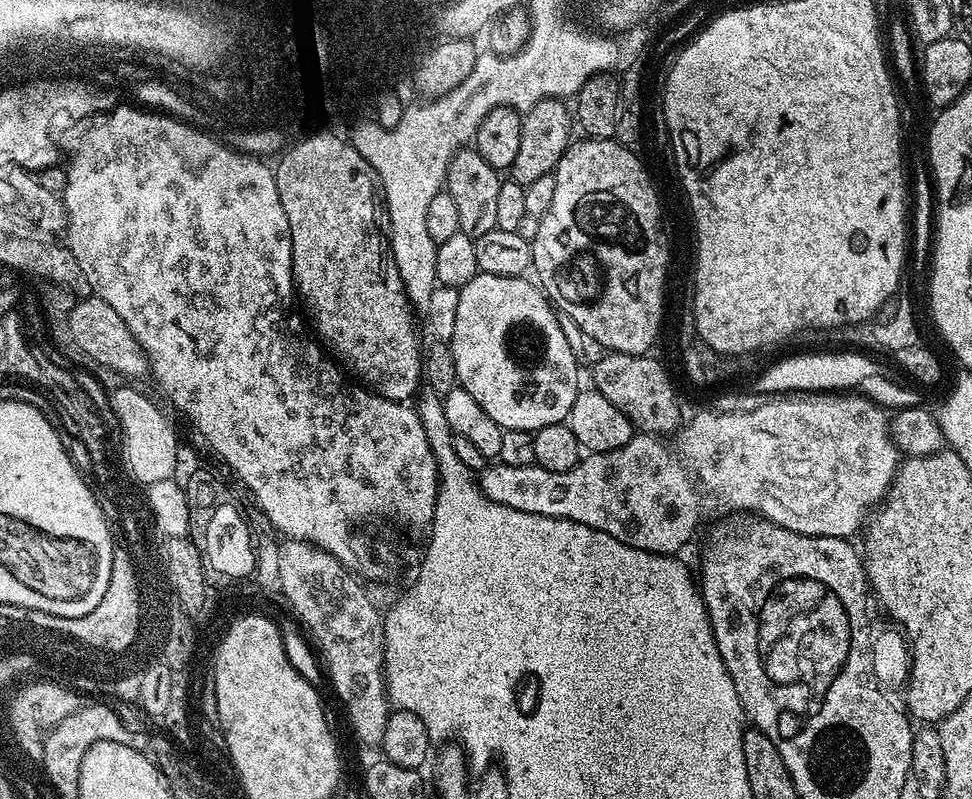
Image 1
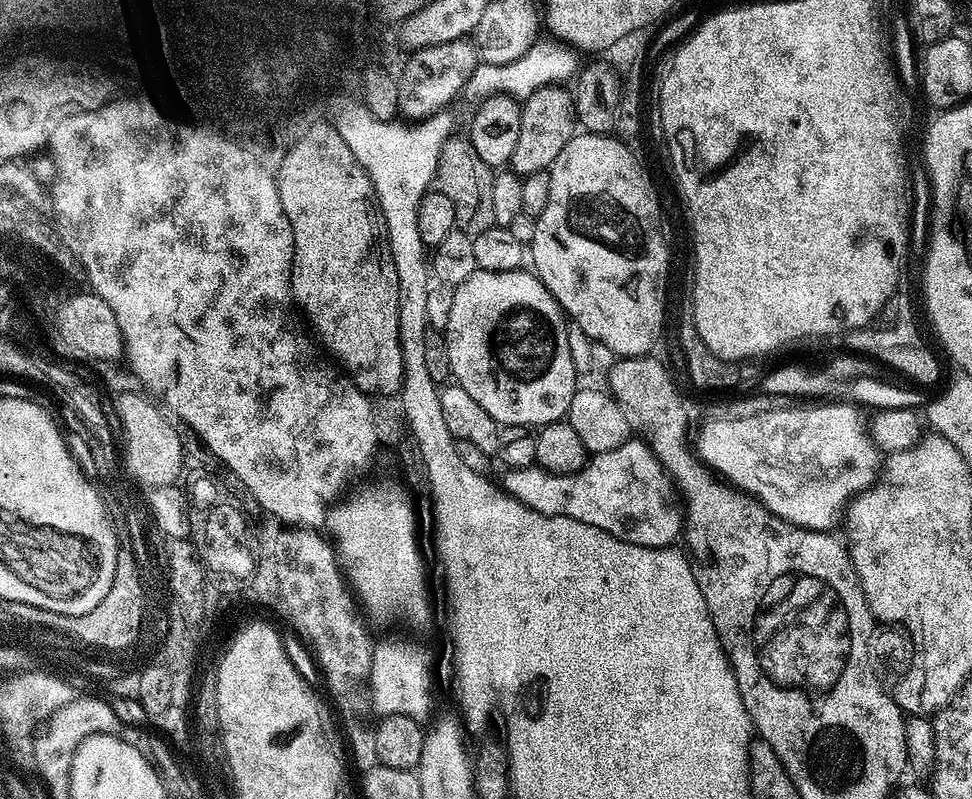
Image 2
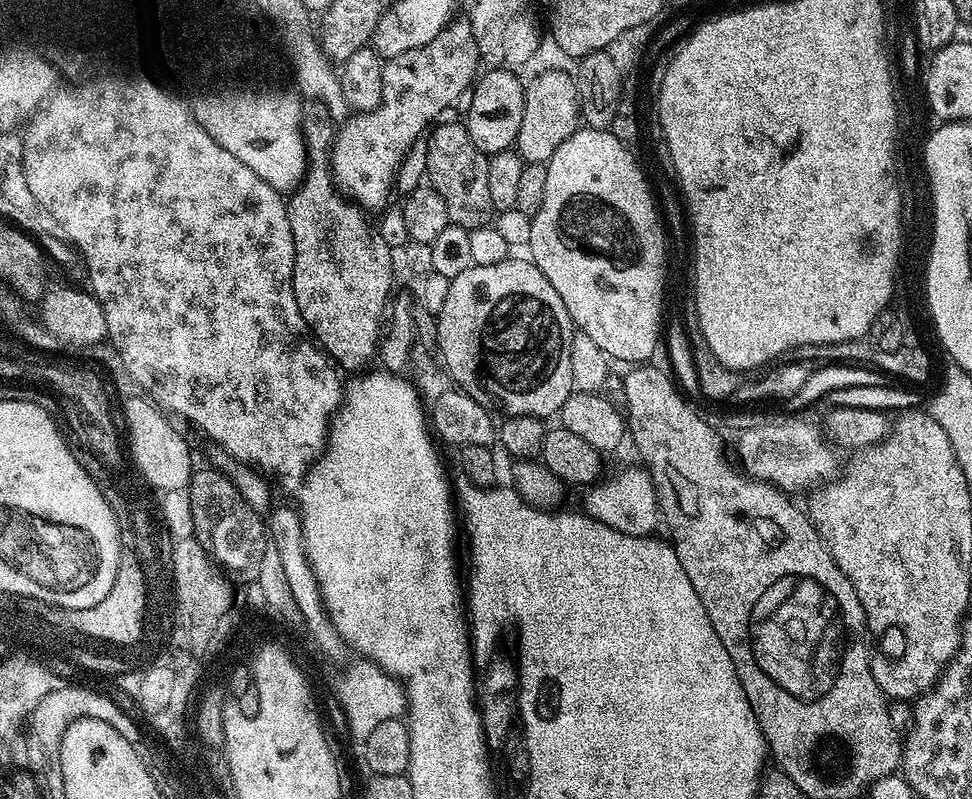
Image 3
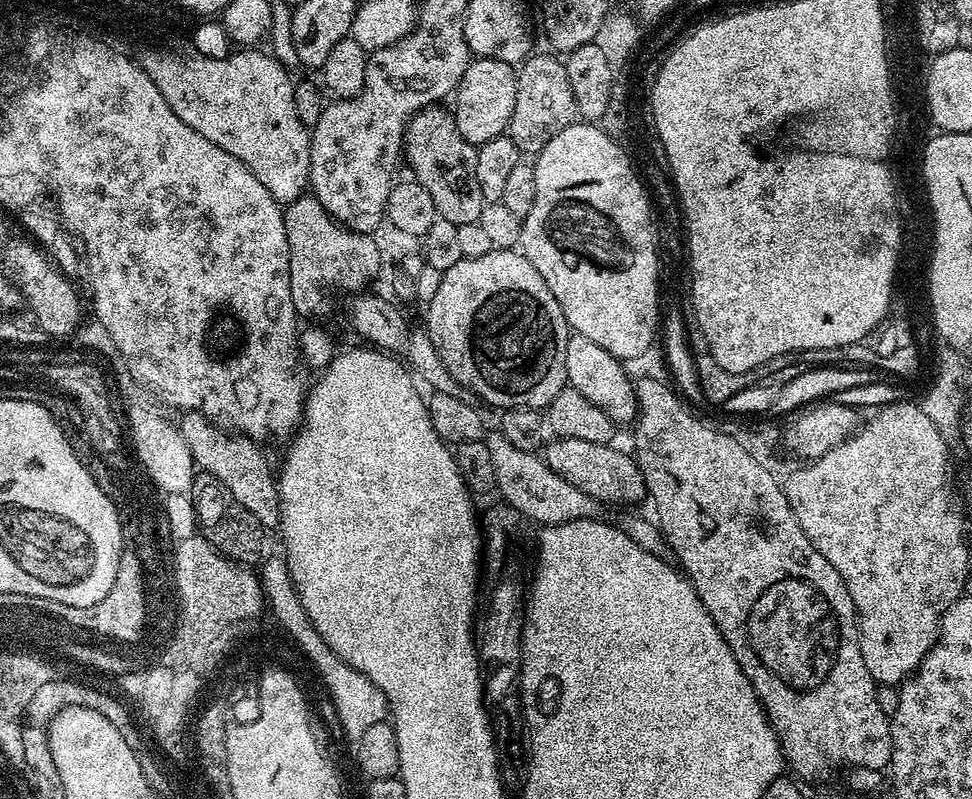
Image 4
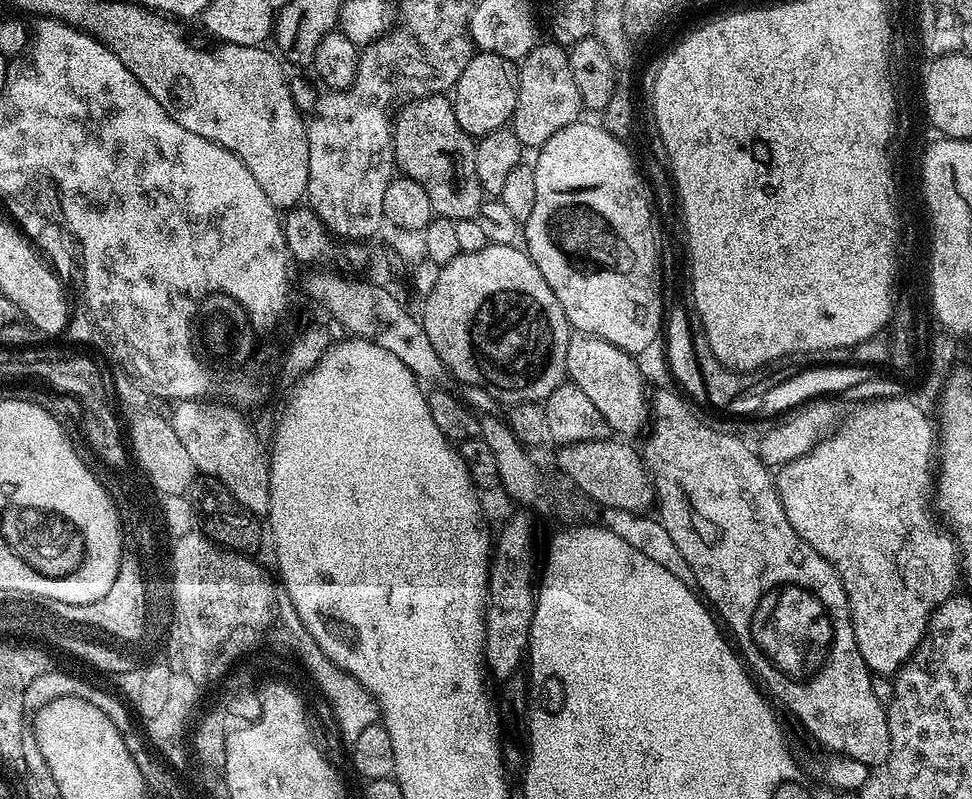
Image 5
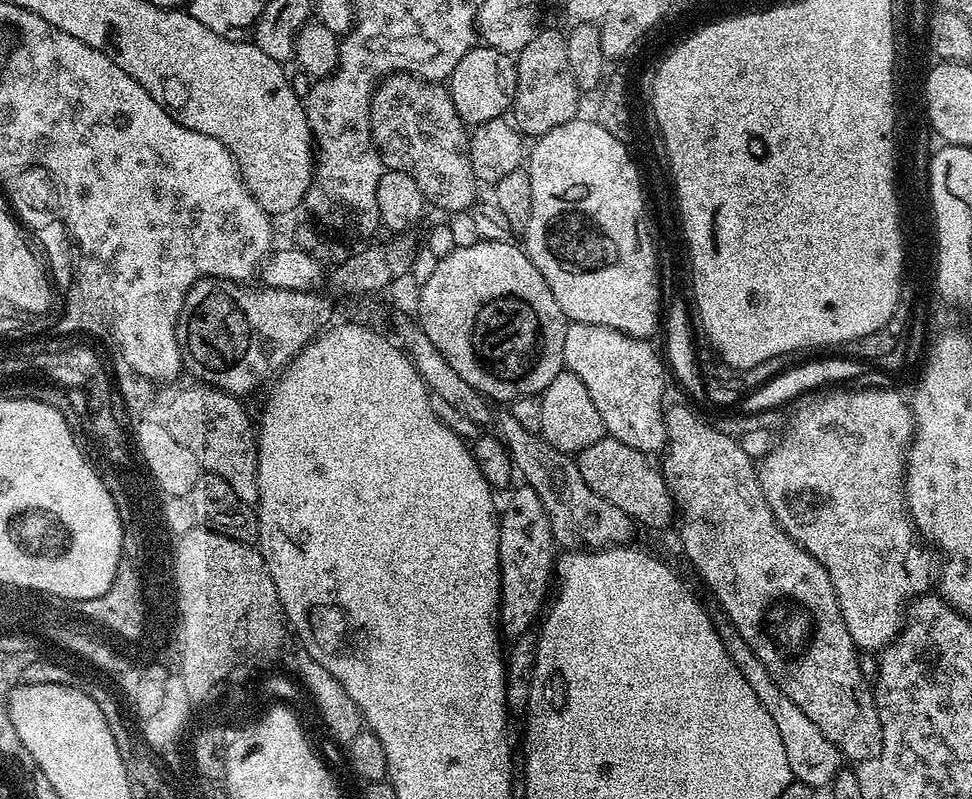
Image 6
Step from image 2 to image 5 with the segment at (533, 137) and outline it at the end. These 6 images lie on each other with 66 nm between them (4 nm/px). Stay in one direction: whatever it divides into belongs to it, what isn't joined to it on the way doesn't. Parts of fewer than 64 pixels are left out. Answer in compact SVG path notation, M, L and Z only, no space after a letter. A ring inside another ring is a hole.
M540 42L519 61L518 102L510 121L512 133L525 149L539 150L558 130L581 119L582 105L574 73L570 71L568 48L555 42Z

